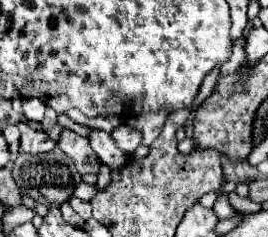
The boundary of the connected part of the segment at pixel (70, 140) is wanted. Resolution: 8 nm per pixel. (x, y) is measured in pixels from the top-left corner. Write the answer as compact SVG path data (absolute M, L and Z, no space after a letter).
M63 129L59 135L59 149L73 159L75 167L81 173L97 173L99 171L99 157L89 147L87 137L81 137L69 129Z

